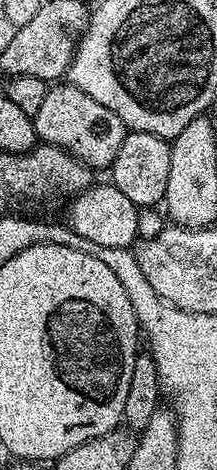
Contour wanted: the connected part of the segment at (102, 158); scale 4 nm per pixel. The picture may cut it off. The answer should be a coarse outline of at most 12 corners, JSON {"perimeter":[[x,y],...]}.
{"perimeter":[[70,83],[33,120],[40,142],[95,171],[112,165],[121,119]]}

